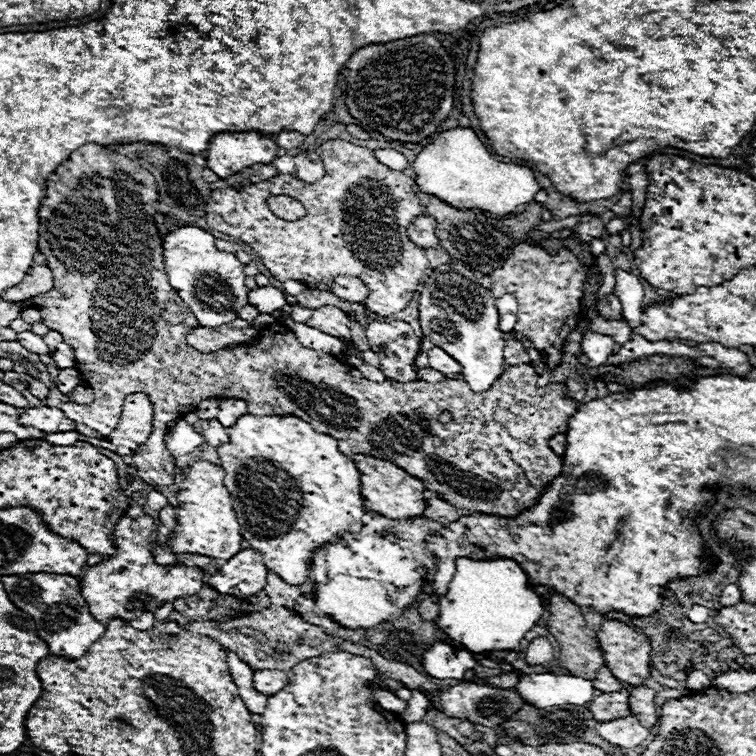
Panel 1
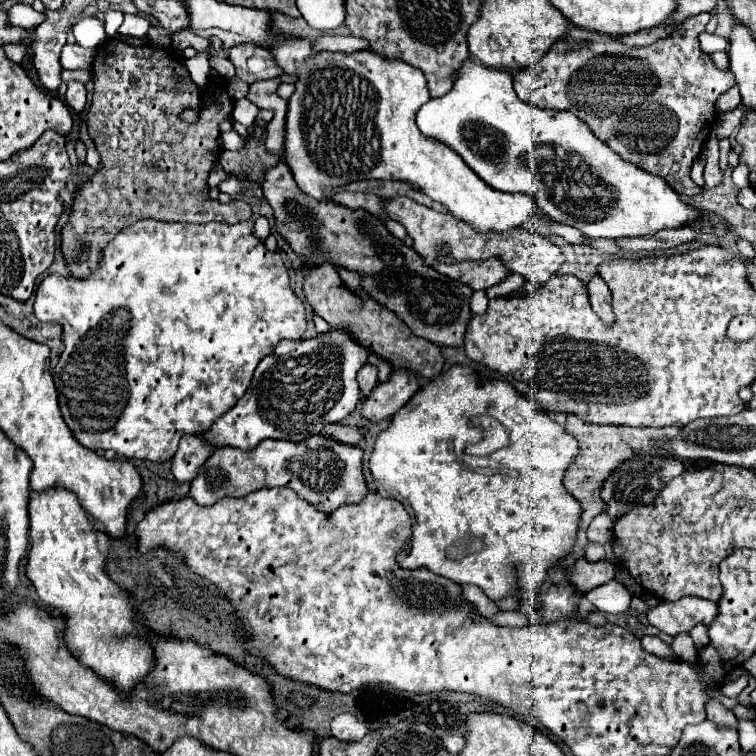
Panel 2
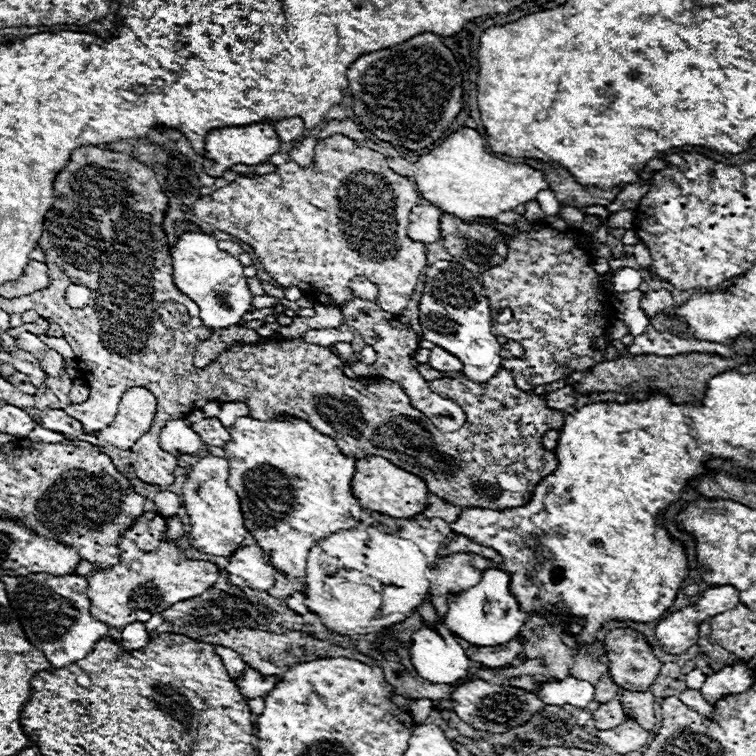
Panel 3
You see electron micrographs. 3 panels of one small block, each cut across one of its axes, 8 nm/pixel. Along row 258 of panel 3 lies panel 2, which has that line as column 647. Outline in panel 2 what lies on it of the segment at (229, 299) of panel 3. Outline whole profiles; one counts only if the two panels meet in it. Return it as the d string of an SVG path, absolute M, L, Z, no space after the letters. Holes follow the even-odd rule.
M466 60L460 66L460 76L448 94L430 98L420 106L416 124L426 136L432 136L456 150L462 160L494 190L524 192L526 196L532 196L532 200L536 200L536 208L540 208L550 220L574 226L588 238L648 238L664 228L682 228L702 218L702 210L682 202L664 178L622 160L572 112L540 110L532 104L520 102L508 72L488 70L474 60Z

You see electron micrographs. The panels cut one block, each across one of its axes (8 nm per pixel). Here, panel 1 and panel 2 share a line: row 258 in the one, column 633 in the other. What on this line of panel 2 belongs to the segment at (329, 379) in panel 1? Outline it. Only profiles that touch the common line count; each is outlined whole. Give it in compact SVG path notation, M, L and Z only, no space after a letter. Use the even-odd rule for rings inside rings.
M710 14L692 16L684 20L668 38L644 48L628 48L610 36L570 26L568 36L556 42L538 64L514 76L514 92L520 100L534 104L536 108L572 110L590 126L596 138L608 144L626 162L664 178L678 194L696 196L702 192L702 188L690 180L690 168L702 152L702 146L710 134L710 124L714 126L718 96L736 84L732 72L718 70L698 44L698 34L704 30L708 20Z

